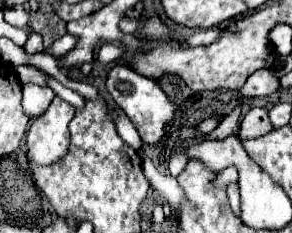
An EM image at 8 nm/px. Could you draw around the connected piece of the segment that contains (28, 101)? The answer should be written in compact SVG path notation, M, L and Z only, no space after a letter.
M23 83L21 87L23 87L23 109L27 111L29 117L39 117L41 113L45 113L55 97L55 93L45 85Z

